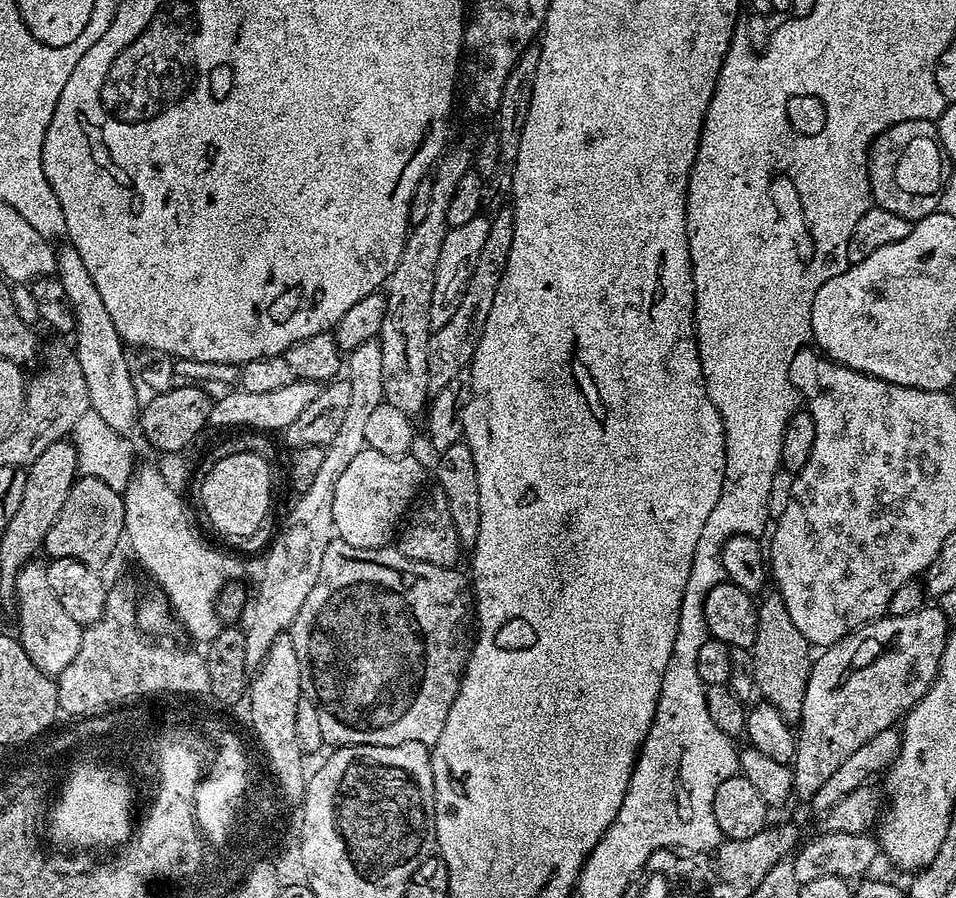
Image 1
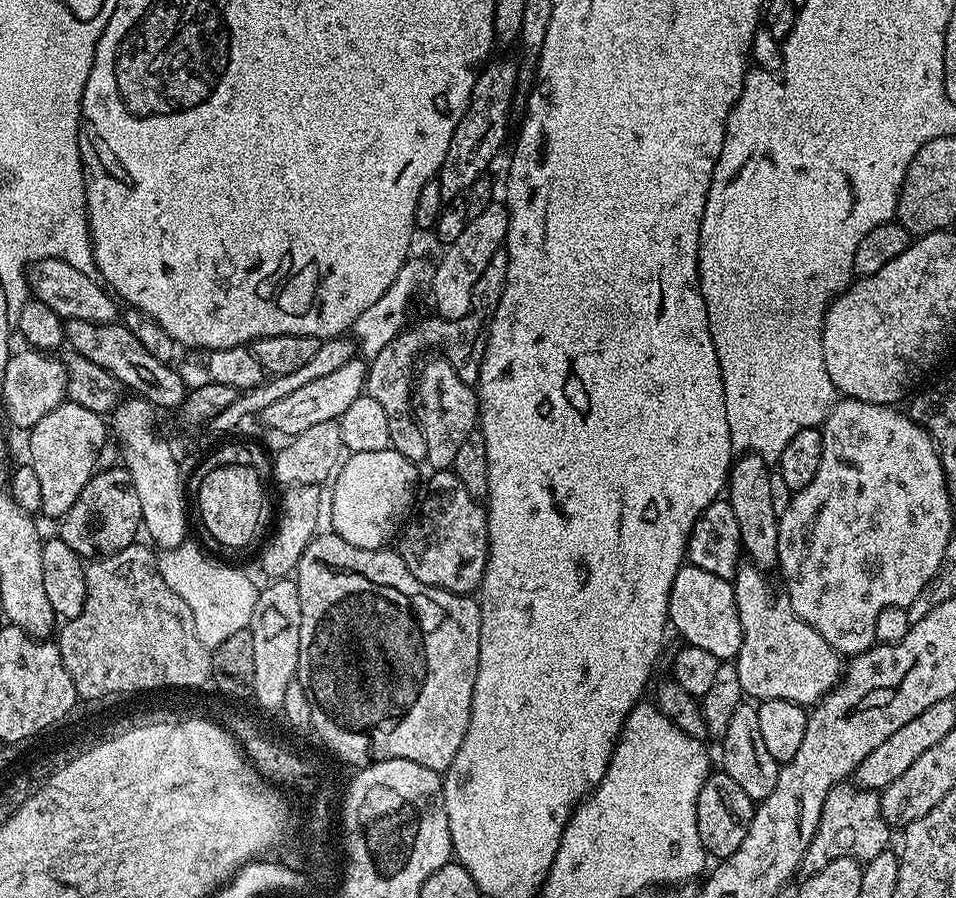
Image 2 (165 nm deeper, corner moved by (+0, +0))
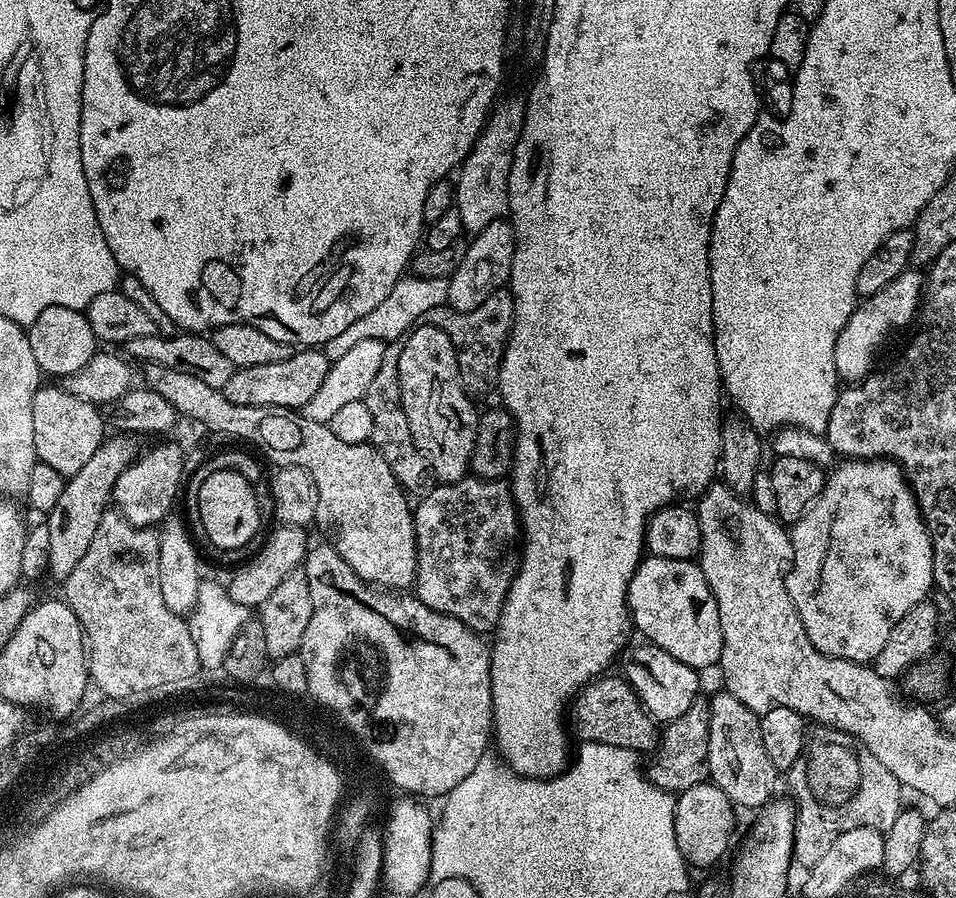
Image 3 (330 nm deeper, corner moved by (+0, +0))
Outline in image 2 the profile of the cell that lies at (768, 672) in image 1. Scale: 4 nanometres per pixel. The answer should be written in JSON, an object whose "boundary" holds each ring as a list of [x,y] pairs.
{"boundary":[[[740,454],[732,461],[731,468],[728,469],[728,483],[726,485],[726,499],[734,510],[734,518],[738,518],[738,534],[740,535],[740,547],[743,555],[748,556],[753,565],[761,570],[775,569],[779,565],[778,558],[778,526],[780,517],[774,510],[774,501],[770,499],[770,478],[773,473],[770,471],[769,461],[760,456],[751,454]]]}

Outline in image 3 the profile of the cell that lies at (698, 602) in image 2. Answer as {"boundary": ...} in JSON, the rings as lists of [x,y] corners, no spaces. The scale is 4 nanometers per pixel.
{"boundary":[[[645,555],[628,583],[628,611],[632,617],[635,631],[637,633],[641,632],[641,634],[644,635],[641,637],[643,637],[647,643],[658,645],[662,650],[666,650],[666,654],[674,654],[674,658],[678,658],[678,662],[686,662],[686,666],[697,670],[705,670],[704,668],[715,669],[717,665],[719,665],[724,639],[722,638],[722,622],[718,618],[718,602],[706,582],[706,574],[702,574],[700,565],[695,559],[679,560],[678,558],[658,558],[657,556]]]}

